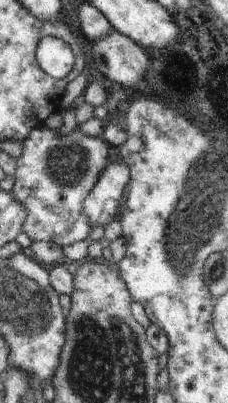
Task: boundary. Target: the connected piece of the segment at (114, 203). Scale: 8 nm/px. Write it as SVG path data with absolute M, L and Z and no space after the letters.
M109 161L106 164L93 190L84 200L86 217L89 217L93 227L97 224L107 226L113 221L129 178L130 168L123 161Z

